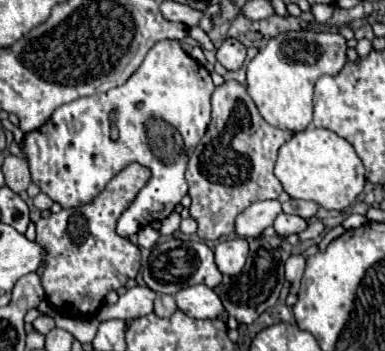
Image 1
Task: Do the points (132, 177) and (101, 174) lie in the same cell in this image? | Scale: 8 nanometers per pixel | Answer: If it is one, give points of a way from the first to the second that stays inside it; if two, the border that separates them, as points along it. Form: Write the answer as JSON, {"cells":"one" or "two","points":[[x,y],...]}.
{"cells":"two","points":[[99,194],[117,174],[122,173],[131,164],[137,163],[148,168],[150,172],[147,183],[137,196]]}

